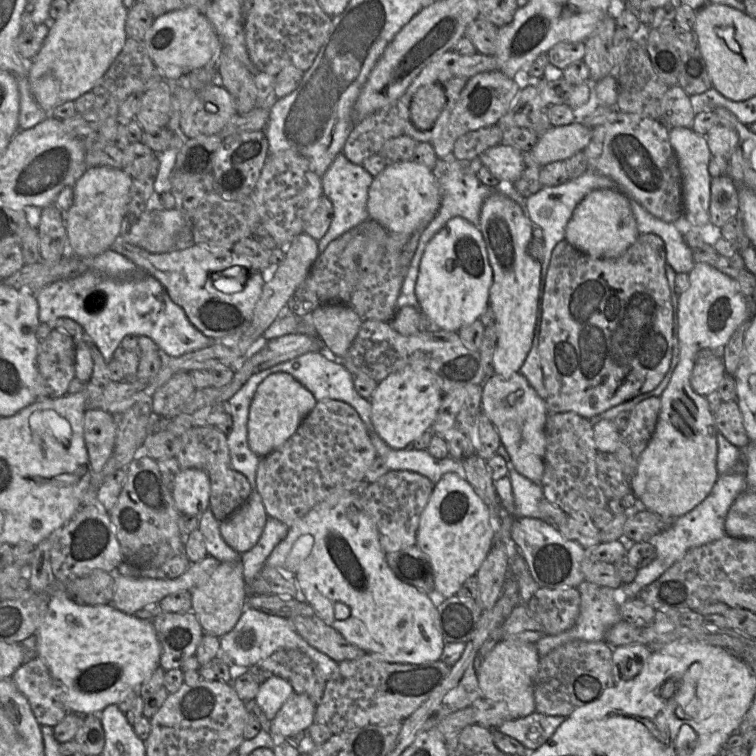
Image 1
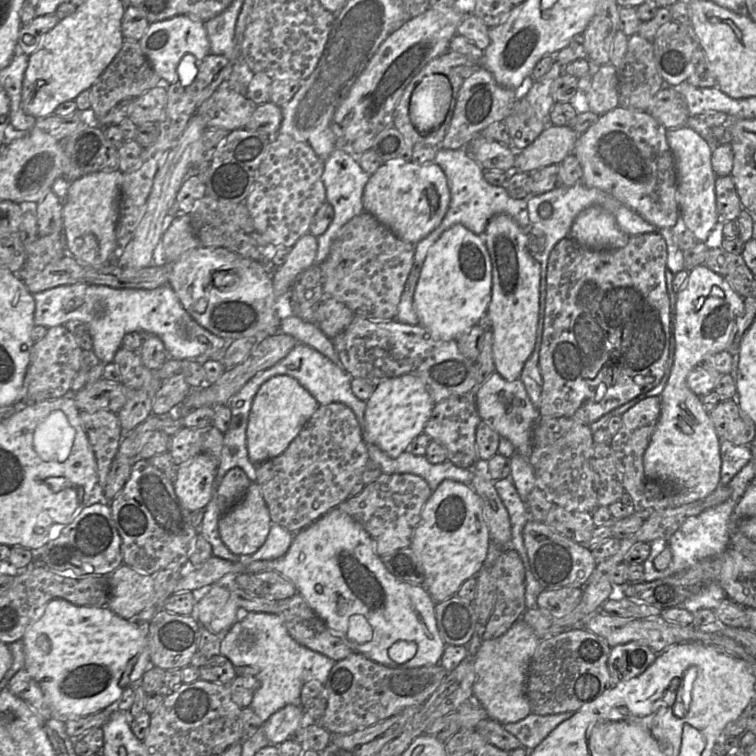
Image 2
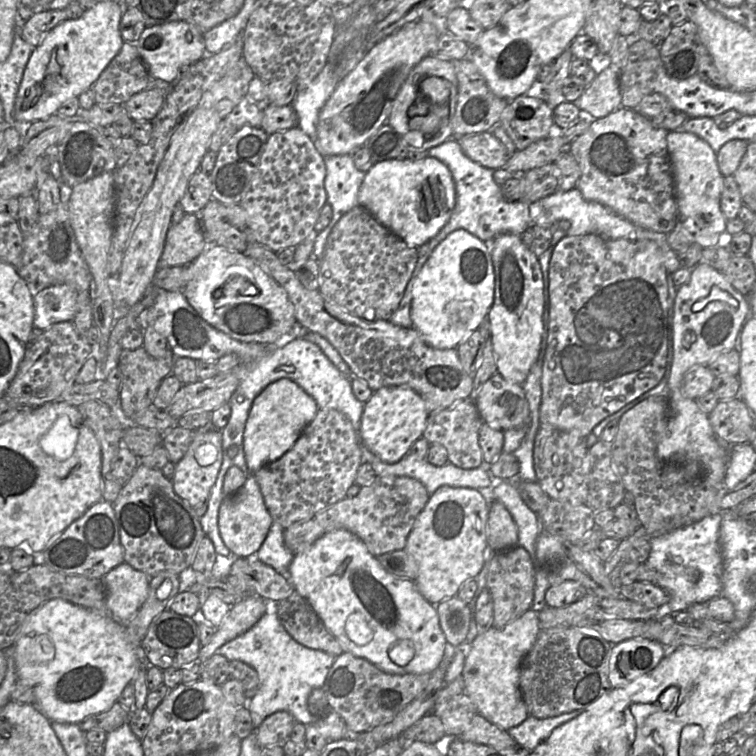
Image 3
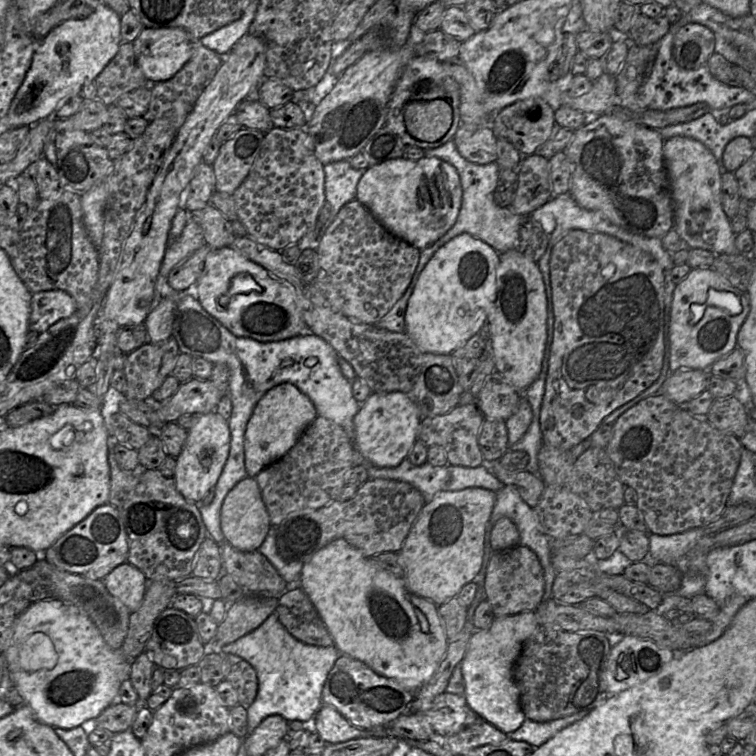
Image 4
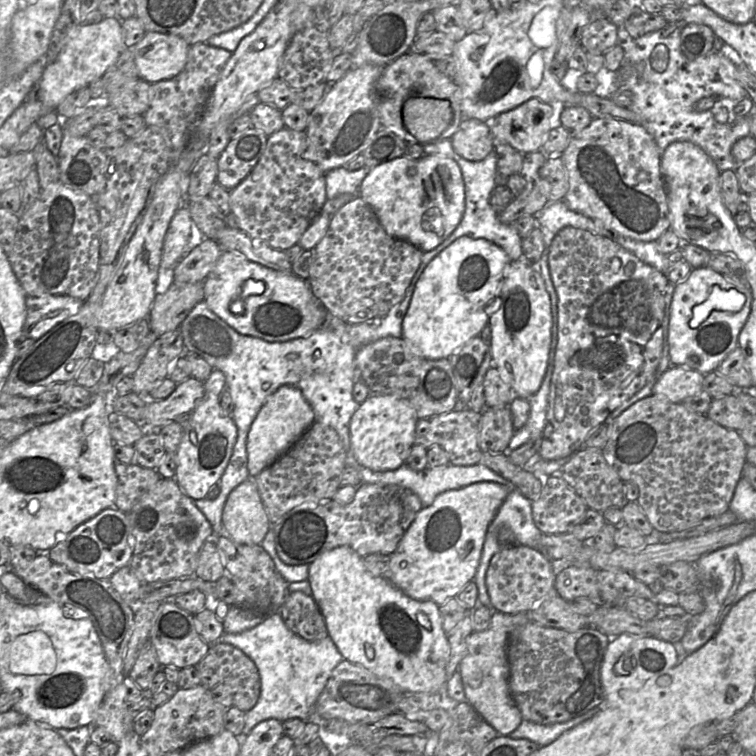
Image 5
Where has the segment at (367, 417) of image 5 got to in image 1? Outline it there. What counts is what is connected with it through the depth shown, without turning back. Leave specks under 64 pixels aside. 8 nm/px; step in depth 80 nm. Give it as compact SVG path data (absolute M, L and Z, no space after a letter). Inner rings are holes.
M408 365L378 383L370 399L375 431L389 447L405 449L424 432L431 431L442 398L439 382L429 369L420 365Z

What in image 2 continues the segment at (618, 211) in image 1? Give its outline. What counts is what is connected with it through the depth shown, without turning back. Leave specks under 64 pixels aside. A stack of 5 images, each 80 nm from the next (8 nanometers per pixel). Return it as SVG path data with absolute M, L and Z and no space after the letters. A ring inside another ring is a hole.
M601 206L586 208L574 220L570 238L595 250L615 250L627 245L630 236L618 226L612 213Z

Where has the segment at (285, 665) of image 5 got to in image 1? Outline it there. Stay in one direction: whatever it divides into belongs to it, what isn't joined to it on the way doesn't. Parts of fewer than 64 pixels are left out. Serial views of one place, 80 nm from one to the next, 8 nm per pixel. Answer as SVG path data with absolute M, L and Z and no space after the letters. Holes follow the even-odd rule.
M246 607L235 627L220 638L221 654L229 659L232 666L249 668L257 665L280 649L299 649L307 654L318 666L323 679L328 681L338 663L326 654L310 646L293 628L289 618L270 615ZM271 676L260 685L255 701L271 721L293 693L293 687L287 680Z

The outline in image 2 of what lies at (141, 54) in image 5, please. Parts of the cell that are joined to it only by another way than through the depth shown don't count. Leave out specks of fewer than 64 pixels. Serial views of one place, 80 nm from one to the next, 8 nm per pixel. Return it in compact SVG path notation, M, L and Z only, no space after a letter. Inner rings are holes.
M177 15L150 23L146 32L139 40L139 44L152 68L161 78L161 83L165 85L178 82L178 65L185 55L191 55L197 61L202 61L210 54L210 42L205 23L188 15Z

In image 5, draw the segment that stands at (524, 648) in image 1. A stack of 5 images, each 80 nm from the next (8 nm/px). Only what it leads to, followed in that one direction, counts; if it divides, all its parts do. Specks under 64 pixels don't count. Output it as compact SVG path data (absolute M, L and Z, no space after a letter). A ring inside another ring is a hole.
M493 611L489 628L479 632L473 631L467 638L466 655L458 666L467 702L502 736L509 736L523 720L510 693L507 643L512 630L528 621L529 616L524 612L506 614Z

